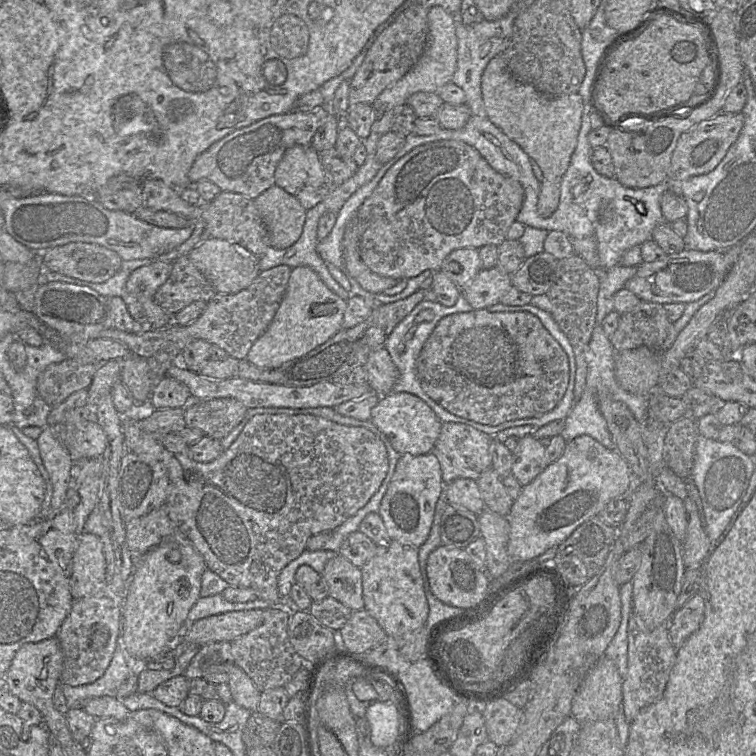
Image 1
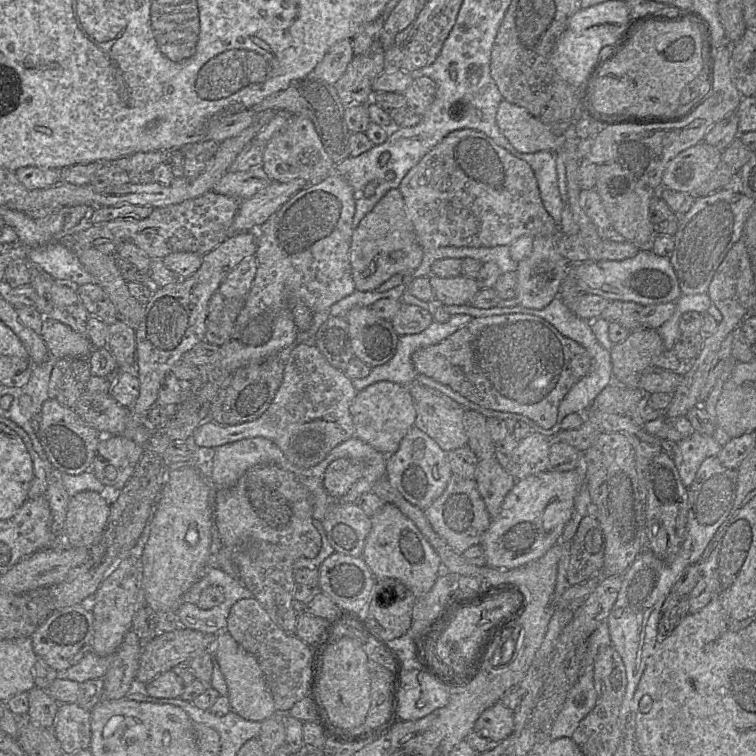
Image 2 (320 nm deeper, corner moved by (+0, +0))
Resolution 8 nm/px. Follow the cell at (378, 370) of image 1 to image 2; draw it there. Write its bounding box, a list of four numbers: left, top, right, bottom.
[346,306,399,368]

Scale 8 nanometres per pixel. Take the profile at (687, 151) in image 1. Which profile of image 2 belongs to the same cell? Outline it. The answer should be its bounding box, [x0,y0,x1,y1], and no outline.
[662,141,722,193]

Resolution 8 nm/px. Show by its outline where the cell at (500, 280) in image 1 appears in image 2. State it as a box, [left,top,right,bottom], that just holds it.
[429,275,480,305]

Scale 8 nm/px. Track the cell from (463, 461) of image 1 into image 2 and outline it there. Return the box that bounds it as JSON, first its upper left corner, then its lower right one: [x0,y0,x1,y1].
[409,381,468,451]

